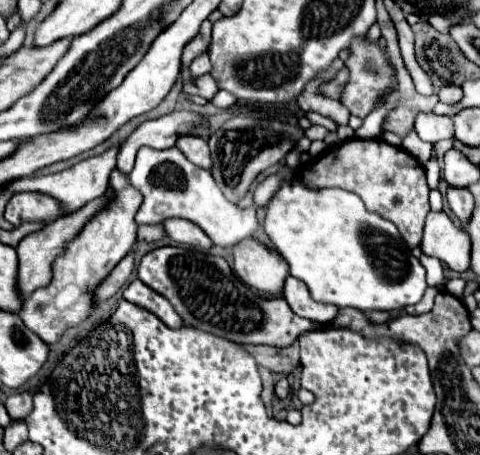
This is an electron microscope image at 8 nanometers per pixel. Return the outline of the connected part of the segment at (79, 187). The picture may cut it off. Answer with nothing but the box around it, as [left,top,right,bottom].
[1,148,117,214]

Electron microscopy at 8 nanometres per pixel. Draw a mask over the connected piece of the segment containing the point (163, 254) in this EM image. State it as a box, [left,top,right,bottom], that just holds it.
[139,246,313,348]

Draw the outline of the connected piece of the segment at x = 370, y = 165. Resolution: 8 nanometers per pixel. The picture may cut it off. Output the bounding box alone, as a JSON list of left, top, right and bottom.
[299,138,429,248]

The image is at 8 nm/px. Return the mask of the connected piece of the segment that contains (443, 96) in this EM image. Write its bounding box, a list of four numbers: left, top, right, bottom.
[437,86,461,104]

